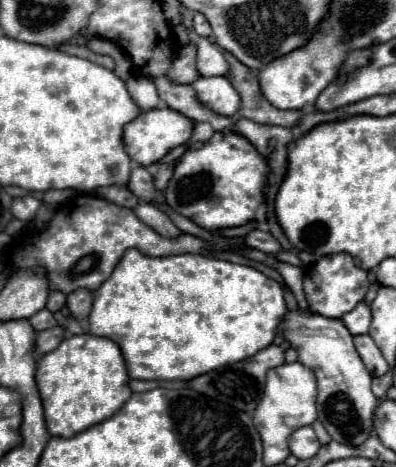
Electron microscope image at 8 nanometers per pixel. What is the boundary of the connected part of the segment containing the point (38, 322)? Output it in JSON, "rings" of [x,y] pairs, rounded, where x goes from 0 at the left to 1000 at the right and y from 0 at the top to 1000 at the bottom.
{"rings":[[[106,662],[106,666],[96,666],[91,675],[81,675],[76,687],[81,687],[81,700],[91,704],[91,713],[101,713],[101,709],[111,709],[111,704],[131,704],[131,700],[146,696],[141,683],[136,683],[136,675],[131,675],[121,662]]]}

